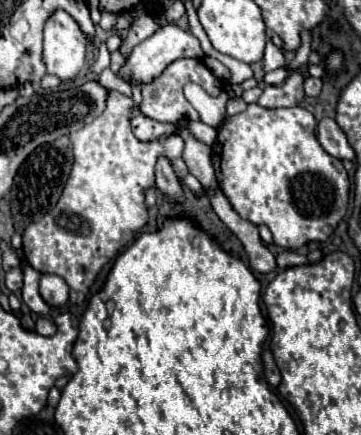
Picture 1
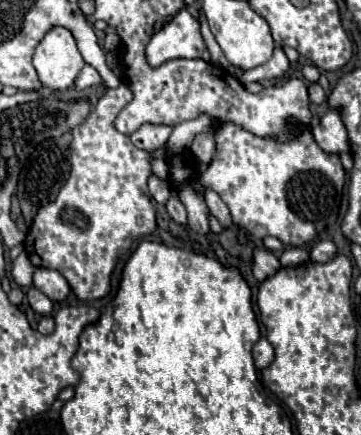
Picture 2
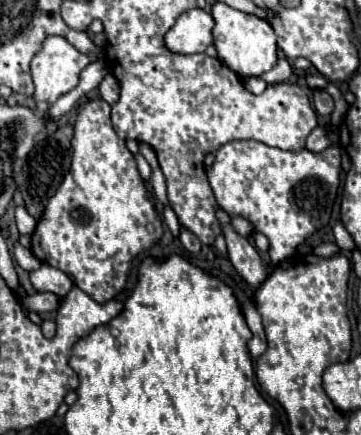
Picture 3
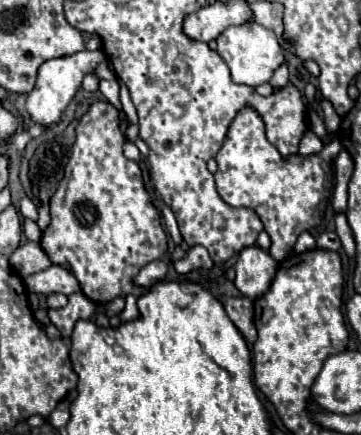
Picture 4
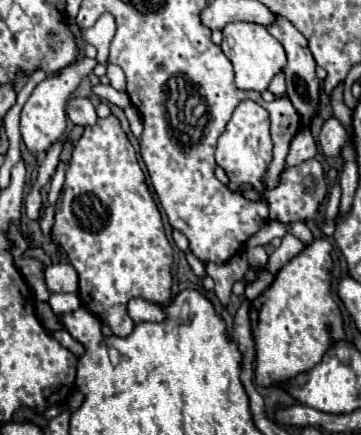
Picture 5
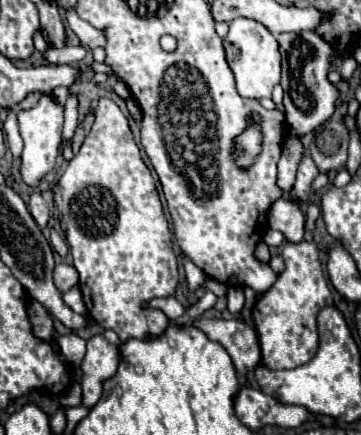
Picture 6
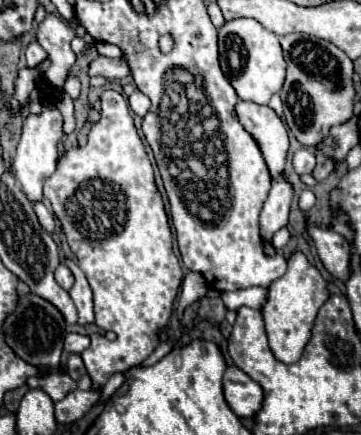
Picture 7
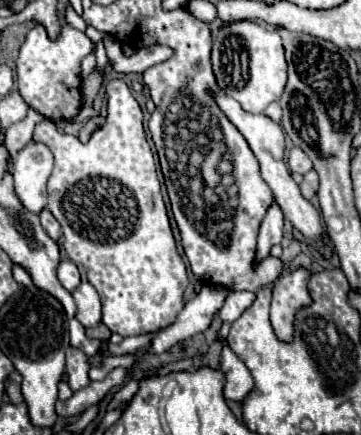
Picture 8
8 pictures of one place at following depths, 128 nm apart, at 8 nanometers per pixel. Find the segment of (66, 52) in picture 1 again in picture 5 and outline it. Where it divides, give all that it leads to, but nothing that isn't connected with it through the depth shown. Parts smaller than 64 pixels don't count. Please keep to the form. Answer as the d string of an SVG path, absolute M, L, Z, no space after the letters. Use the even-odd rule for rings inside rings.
M82 58L80 62L62 68L58 78L50 76L32 90L28 102L24 104L24 108L20 112L20 134L22 134L22 140L30 154L38 156L38 154L46 152L64 134L64 130L66 130L66 100L78 88L80 80L92 72L92 68L96 64L98 64L96 58Z

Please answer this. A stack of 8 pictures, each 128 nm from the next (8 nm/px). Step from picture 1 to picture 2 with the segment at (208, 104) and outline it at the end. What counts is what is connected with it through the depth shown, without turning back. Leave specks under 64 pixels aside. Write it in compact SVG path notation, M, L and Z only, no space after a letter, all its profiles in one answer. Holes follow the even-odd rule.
M126 84L108 90L88 114L88 118L72 130L72 170L54 202L40 208L26 236L26 252L34 266L58 270L70 284L78 300L90 302L110 294L110 274L132 244L156 230L156 210L144 188L153 175L152 158L169 157L186 152L196 134L214 132L214 120L198 116L196 120L174 126L164 148L146 152L136 148L128 136L112 128L116 112L128 104L132 92Z

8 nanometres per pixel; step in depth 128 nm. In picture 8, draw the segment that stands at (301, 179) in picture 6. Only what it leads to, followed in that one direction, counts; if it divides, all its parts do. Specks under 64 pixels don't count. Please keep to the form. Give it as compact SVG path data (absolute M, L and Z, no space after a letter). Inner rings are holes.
M294 146L290 150L290 156L288 156L288 168L292 172L298 172L298 174L306 174L308 170L312 170L312 162L308 160L308 156L298 148Z

